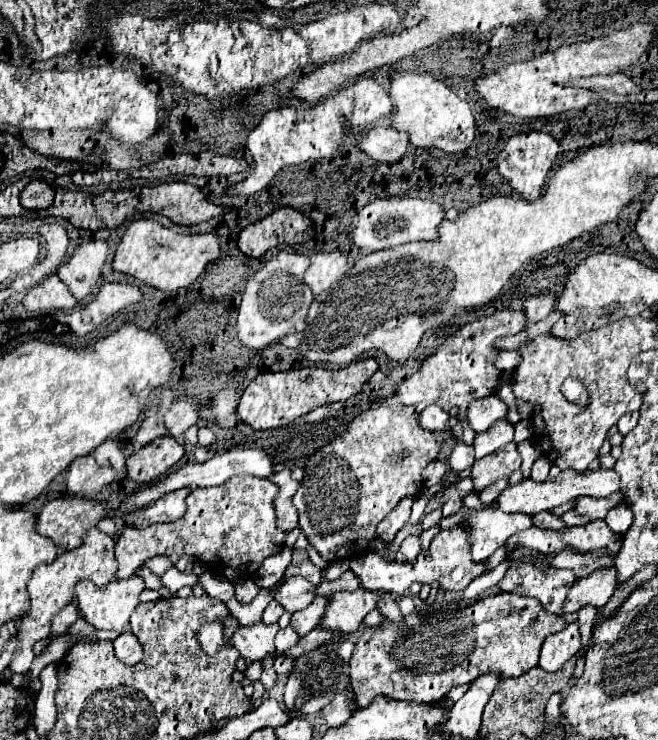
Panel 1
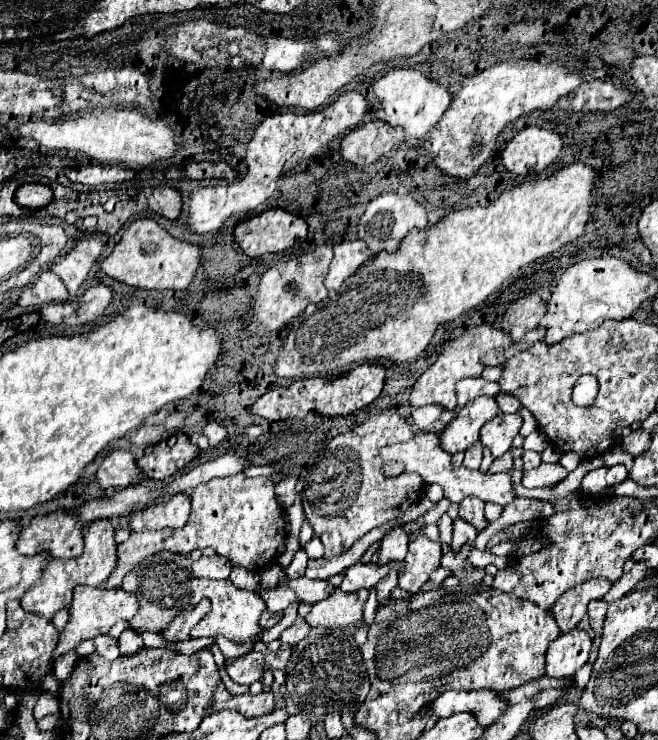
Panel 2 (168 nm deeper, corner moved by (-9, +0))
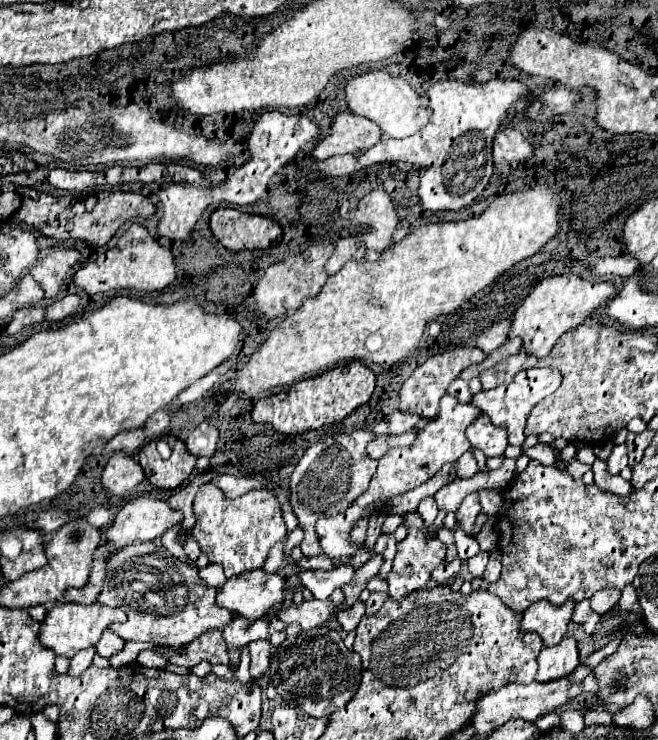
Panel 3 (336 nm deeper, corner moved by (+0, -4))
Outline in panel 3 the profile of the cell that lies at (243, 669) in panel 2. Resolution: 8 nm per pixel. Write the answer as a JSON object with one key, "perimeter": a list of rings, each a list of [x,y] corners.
{"perimeter":[[[211,629],[203,635],[199,635],[195,641],[185,645],[181,651],[169,651],[161,645],[153,647],[153,651],[163,655],[169,663],[183,665],[183,667],[193,667],[201,661],[229,665],[229,651],[227,651],[227,645],[221,637],[221,629]]]}

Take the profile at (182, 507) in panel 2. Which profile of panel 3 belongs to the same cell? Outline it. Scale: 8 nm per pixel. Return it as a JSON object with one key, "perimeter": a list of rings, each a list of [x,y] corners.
{"perimeter":[[[137,497],[117,511],[105,535],[107,541],[125,547],[137,541],[153,541],[181,521],[183,515],[171,509],[165,501],[155,497]]]}

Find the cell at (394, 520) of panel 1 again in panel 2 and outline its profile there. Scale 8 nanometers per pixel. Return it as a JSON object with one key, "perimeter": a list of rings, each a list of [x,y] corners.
{"perimeter":[[[400,523],[386,531],[380,547],[380,563],[402,561],[406,557],[406,551],[408,551],[408,531],[406,523]]]}

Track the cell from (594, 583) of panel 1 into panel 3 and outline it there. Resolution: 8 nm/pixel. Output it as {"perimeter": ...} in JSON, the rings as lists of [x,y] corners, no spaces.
{"perimeter":[[[537,601],[523,613],[519,629],[537,633],[547,647],[553,647],[565,637],[571,613],[573,613],[571,605],[553,607],[547,601]]]}

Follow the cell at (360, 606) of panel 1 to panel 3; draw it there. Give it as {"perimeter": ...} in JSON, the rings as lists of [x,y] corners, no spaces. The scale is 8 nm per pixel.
{"perimeter":[[[335,589],[333,595],[325,601],[311,599],[303,601],[299,607],[291,605],[289,609],[279,611],[279,619],[283,623],[299,623],[303,631],[309,631],[313,627],[321,627],[323,623],[327,623],[333,615],[333,607],[337,607],[339,603],[343,603],[343,591]]]}

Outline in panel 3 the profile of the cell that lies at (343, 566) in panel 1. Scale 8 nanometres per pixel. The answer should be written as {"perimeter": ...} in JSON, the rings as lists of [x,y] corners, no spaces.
{"perimeter":[[[455,479],[447,485],[443,485],[437,493],[435,493],[435,501],[439,505],[441,511],[457,511],[461,505],[461,499],[465,495],[471,493],[471,479]]]}

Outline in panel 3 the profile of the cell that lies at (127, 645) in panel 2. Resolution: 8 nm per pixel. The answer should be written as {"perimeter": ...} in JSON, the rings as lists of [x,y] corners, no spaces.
{"perimeter":[[[105,629],[101,639],[95,643],[95,651],[99,655],[103,655],[103,657],[111,657],[111,655],[119,653],[123,649],[123,645],[125,645],[125,641],[119,635],[115,635],[109,629]]]}

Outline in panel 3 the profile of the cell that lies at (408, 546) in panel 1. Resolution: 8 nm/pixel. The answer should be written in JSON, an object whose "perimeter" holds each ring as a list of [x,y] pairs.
{"perimeter":[[[409,529],[407,537],[397,543],[393,569],[387,575],[393,599],[423,589],[431,579],[431,571],[445,559],[445,545],[437,537],[429,537],[423,529]]]}

